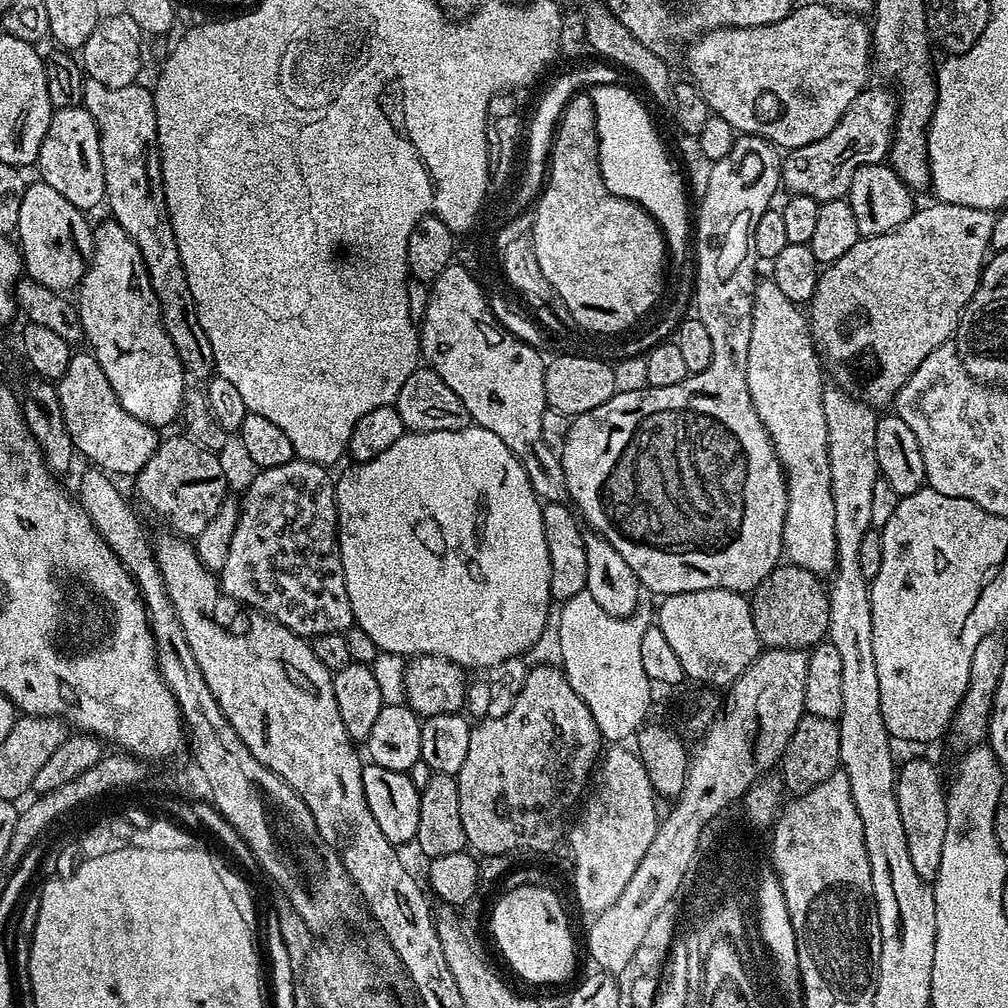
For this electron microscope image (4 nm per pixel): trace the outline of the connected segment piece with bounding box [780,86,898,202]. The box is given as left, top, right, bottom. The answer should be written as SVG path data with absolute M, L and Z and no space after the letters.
M865 87L858 98L854 98L846 114L842 114L838 126L834 126L826 138L818 138L806 146L793 148L783 157L780 179L783 187L789 188L787 191L791 195L814 198L821 202L839 200L847 197L850 178L854 178L854 170L858 170L858 166L887 161L892 134L896 131L898 101L887 87L872 87Z

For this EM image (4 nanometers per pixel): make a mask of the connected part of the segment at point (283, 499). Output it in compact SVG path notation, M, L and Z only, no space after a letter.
M295 458L282 466L259 469L255 473L257 476L249 482L244 497L239 497L240 513L238 514L238 522L234 526L234 534L230 538L230 546L226 554L226 566L218 569L218 587L225 597L229 596L230 599L237 600L238 603L245 604L248 608L256 608L252 610L268 616L272 620L277 620L279 624L286 626L294 634L305 638L315 638L322 634L334 634L335 632L344 634L354 624L350 594L346 594L346 578L340 561L340 542L336 518L336 485L334 476L331 476L328 472L331 471L323 464L315 464Z

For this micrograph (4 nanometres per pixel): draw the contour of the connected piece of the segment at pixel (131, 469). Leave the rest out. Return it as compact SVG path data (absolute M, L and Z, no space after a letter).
M73 351L66 374L62 374L56 384L58 402L62 404L62 418L72 439L72 447L89 460L89 465L113 477L135 478L160 445L161 433L134 418L134 414L126 414L122 402L118 402L118 394L114 394L110 382L106 382L106 374L102 374L102 366L98 366L91 351L83 351Z

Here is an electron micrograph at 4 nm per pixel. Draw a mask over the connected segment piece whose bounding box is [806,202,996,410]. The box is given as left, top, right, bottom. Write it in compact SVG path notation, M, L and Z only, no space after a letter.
M932 202L929 208L917 207L912 216L906 218L906 222L902 222L902 226L898 226L886 234L865 236L858 242L854 242L854 246L850 246L850 250L846 250L846 254L842 254L842 258L838 258L833 264L827 265L820 273L816 289L806 308L812 343L821 357L828 358L823 361L823 371L828 374L832 373L832 357L835 356L846 360L846 366L848 366L850 372L858 368L858 360L867 356L876 356L876 361L880 363L880 376L876 376L876 384L872 384L871 398L886 398L886 402L882 402L882 410L887 409L895 401L898 390L902 390L902 386L908 381L910 374L914 374L914 370L918 370L920 363L938 346L947 344L953 339L956 327L960 324L960 316L964 313L964 307L970 302L970 298L980 281L980 273L984 270L986 257L990 252L990 230L994 230L995 221L995 215L986 210L978 210L970 206L958 206L957 204Z

